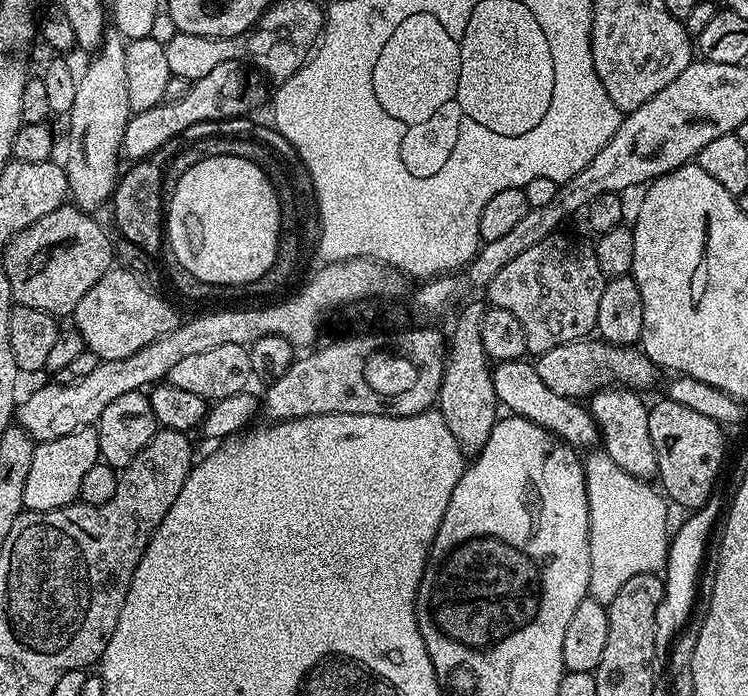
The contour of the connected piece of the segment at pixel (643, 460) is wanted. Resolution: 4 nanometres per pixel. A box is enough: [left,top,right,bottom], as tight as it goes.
[590,386,658,481]

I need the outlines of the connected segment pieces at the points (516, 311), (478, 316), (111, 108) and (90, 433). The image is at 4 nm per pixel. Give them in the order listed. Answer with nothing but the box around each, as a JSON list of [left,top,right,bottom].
[[487,234,606,357],[438,304,498,458],[63,31,130,214],[25,426,100,512]]

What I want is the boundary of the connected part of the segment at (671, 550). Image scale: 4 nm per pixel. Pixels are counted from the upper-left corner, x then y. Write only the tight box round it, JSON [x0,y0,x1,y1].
[655,494,724,661]

